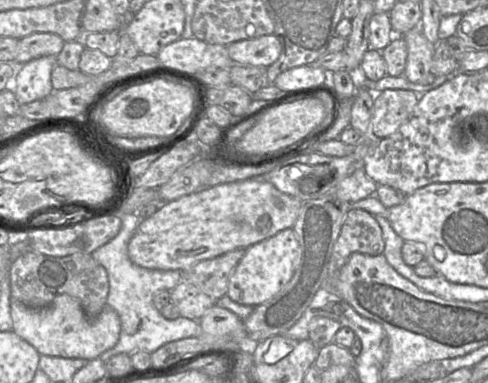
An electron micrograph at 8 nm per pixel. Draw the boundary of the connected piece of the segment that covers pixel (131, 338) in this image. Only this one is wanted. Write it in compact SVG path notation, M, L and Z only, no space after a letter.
M124 214L121 217L122 227L118 235L91 254L107 271L109 281L107 305L117 312L121 321L119 341L113 348L99 356L99 359L104 362L119 353L128 355L138 351L152 353L167 343L202 334L197 320L183 316L169 320L154 307L154 295L162 290L174 289L182 280L182 272L180 270L148 269L134 264L128 256L128 244L138 226L145 219L138 214Z

